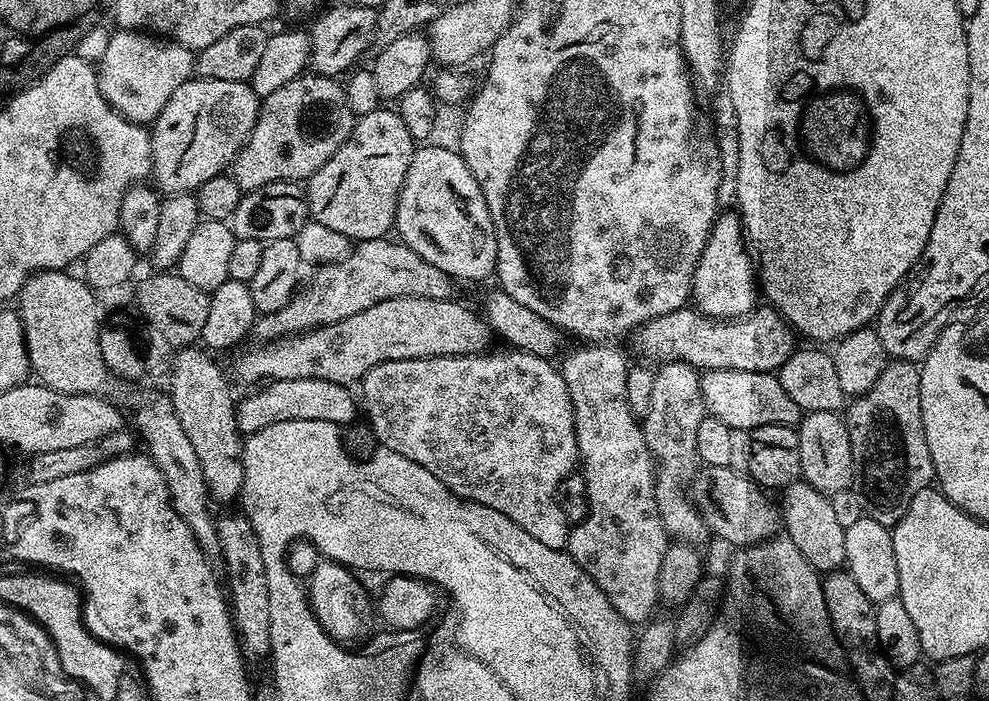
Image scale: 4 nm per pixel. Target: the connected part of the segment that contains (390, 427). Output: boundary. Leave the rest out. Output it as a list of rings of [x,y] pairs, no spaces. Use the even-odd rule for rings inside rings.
[[[519,350],[489,351],[479,356],[435,356],[391,360],[374,366],[358,388],[364,391],[362,412],[383,447],[394,450],[418,466],[426,466],[455,496],[506,514],[526,534],[545,546],[567,549],[570,525],[558,510],[558,482],[578,464],[576,427],[568,383],[547,356]]]

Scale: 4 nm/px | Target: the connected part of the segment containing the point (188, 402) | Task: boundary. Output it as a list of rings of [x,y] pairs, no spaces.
[[[198,346],[177,349],[170,372],[170,386],[168,393],[178,422],[182,423],[182,430],[188,435],[193,449],[202,467],[202,474],[206,480],[209,497],[226,504],[241,495],[244,482],[243,465],[243,437],[237,428],[236,398],[233,398],[230,386],[221,368],[209,357],[205,349]]]

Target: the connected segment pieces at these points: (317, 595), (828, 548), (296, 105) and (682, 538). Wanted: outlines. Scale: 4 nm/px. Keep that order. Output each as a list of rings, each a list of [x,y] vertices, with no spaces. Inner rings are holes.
[[[327,558],[319,562],[321,564],[313,570],[308,584],[306,580],[306,595],[312,612],[319,618],[321,632],[326,632],[330,639],[341,646],[351,645],[348,644],[351,640],[366,639],[372,632],[374,600],[372,596],[368,597],[367,590],[360,585],[361,577],[343,563]],[[328,603],[332,603],[332,608]]]
[[[803,478],[787,484],[782,489],[778,507],[782,513],[782,528],[789,540],[802,550],[802,558],[810,562],[810,566],[821,574],[827,574],[844,568],[846,546],[844,545],[845,521],[840,521],[836,508],[823,492],[814,490]]]
[[[305,74],[286,82],[274,94],[263,97],[260,101],[260,116],[254,130],[248,135],[248,141],[238,150],[230,165],[230,174],[238,182],[241,193],[266,186],[279,180],[307,181],[334,155],[346,142],[352,132],[354,117],[346,102],[344,85],[339,79],[319,74]]]
[[[680,360],[664,362],[655,369],[654,390],[650,406],[642,417],[646,446],[656,462],[656,489],[658,514],[673,541],[701,546],[710,540],[706,522],[692,504],[690,481],[701,467],[698,456],[698,425],[706,411],[700,389],[701,373]]]

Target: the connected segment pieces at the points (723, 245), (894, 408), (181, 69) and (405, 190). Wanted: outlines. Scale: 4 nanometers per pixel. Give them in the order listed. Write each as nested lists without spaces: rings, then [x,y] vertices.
[[[728,210],[717,215],[712,230],[708,235],[706,246],[698,258],[698,266],[692,275],[691,303],[697,312],[703,312],[705,316],[717,320],[733,320],[735,316],[744,316],[758,304],[758,272],[754,267],[754,256],[746,243],[744,225],[741,224],[739,215],[735,211]]]
[[[893,359],[878,382],[847,405],[846,419],[852,451],[851,487],[860,495],[863,515],[894,525],[906,514],[914,494],[929,487],[936,475],[922,426],[919,367],[911,360]]]
[[[116,30],[109,35],[106,54],[102,54],[98,61],[96,81],[106,102],[118,115],[135,124],[148,126],[160,113],[162,106],[166,106],[166,102],[170,102],[170,94],[174,94],[174,90],[178,90],[178,86],[182,86],[182,82],[189,80],[193,72],[193,49],[143,30]]]
[[[428,142],[417,147],[412,154],[410,170],[402,182],[400,197],[396,203],[395,235],[400,243],[408,244],[414,254],[422,254],[426,262],[434,262],[450,277],[457,281],[484,280],[496,270],[496,231],[486,206],[486,198],[470,174],[470,166],[460,157],[455,147],[439,148],[436,142]]]

